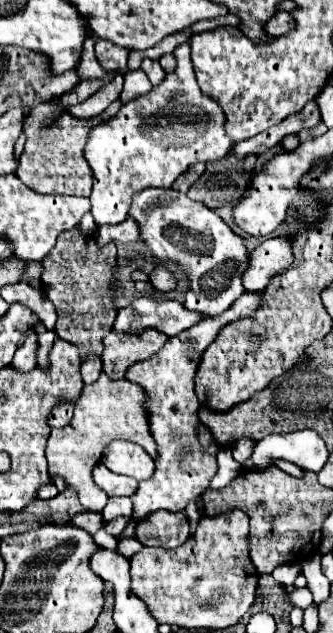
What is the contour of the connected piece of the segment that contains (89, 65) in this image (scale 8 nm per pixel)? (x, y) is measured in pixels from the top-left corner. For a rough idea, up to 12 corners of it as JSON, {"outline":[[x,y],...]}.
{"outline":[[95,38],[83,44],[78,76],[81,80],[109,74],[95,58]]}

